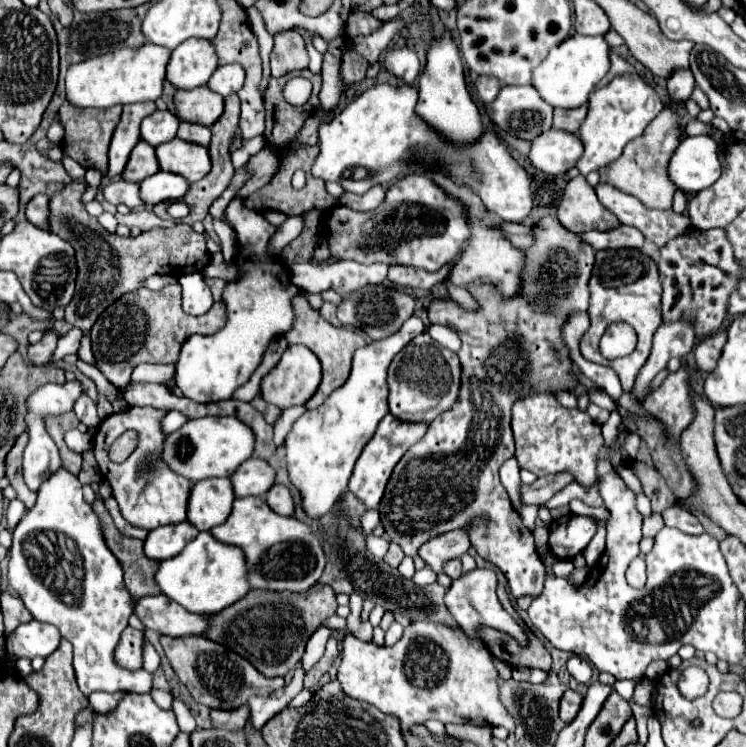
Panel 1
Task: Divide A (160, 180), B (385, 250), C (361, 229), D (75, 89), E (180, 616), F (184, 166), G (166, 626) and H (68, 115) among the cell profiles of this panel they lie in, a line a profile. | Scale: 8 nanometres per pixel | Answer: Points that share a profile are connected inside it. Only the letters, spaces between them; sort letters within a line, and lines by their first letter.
A
B C
D
E G
F
H

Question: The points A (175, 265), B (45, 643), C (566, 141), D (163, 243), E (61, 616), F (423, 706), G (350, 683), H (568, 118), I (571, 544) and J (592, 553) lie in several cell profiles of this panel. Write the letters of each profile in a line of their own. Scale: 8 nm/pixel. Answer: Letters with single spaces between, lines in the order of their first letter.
A D
B
C
E
F G
H
I
J

